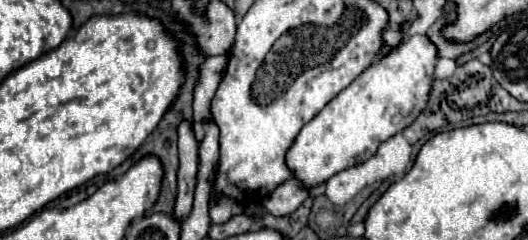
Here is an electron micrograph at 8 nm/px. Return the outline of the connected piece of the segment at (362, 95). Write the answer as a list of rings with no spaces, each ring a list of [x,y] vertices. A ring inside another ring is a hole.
[[[415,34],[359,74],[337,98],[307,122],[285,156],[287,168],[301,180],[303,188],[317,188],[341,170],[367,162],[375,156],[379,144],[407,128],[427,104],[435,62],[437,48],[427,36]],[[395,116],[403,116],[403,124],[393,124]]]

